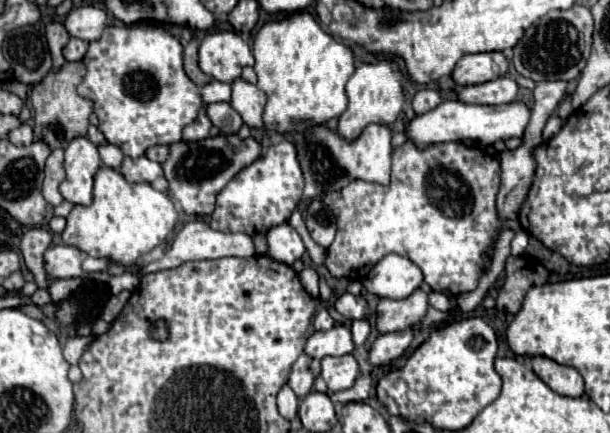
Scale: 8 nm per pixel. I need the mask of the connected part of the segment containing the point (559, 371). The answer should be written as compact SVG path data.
M542 356L532 358L532 368L534 368L536 376L542 382L546 382L560 396L578 398L584 394L584 378L580 376L580 372L576 368L556 364L554 360L548 360Z

